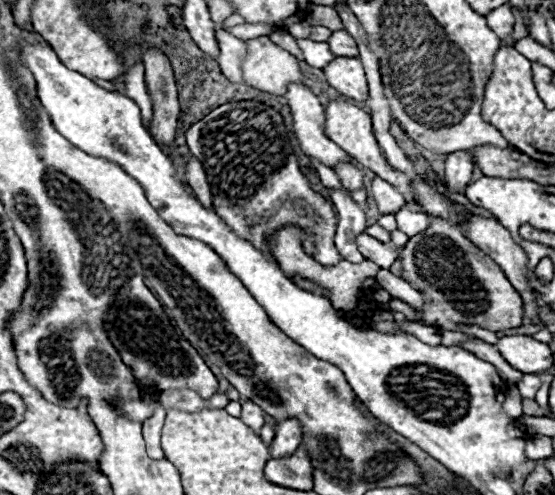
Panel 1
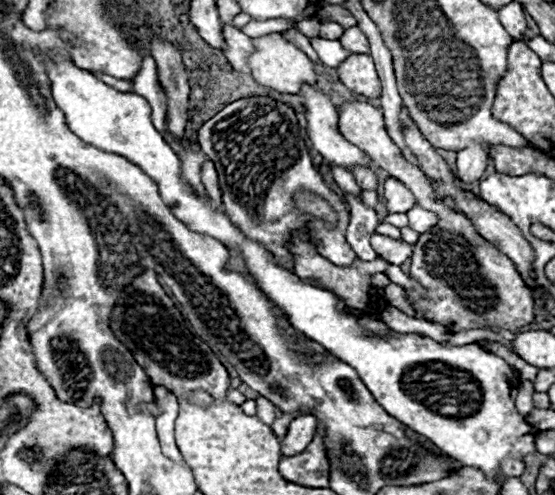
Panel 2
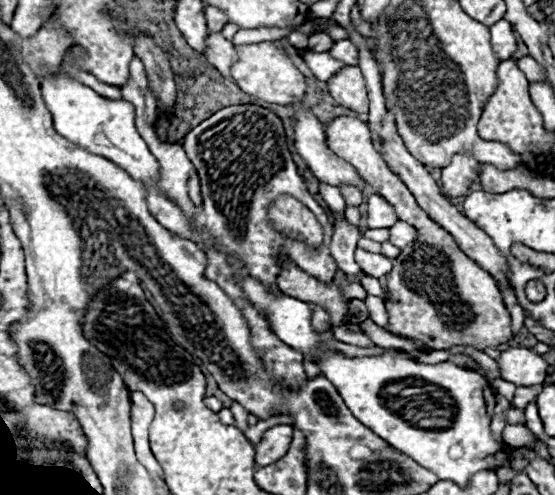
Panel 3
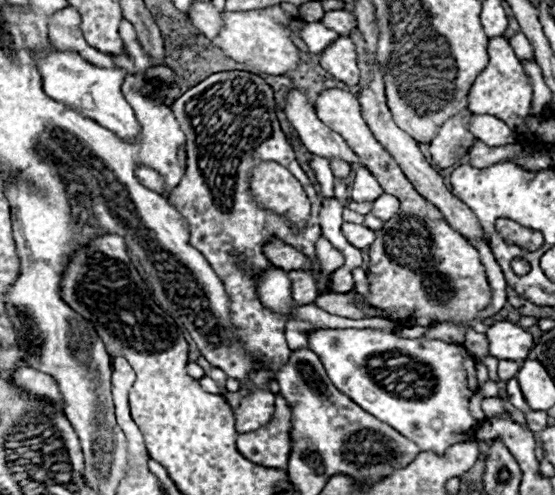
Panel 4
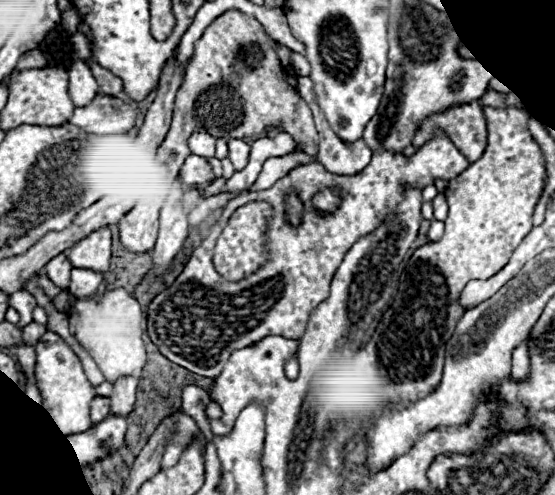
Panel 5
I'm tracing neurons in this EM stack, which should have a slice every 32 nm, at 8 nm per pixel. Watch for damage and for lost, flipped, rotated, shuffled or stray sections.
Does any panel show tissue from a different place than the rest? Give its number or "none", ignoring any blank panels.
none

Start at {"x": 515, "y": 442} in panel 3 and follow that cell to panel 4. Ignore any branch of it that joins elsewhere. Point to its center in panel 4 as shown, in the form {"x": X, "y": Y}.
{"x": 493, "y": 407}

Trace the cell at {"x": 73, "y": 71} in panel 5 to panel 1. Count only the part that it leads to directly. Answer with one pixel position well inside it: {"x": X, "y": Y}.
{"x": 435, "y": 54}

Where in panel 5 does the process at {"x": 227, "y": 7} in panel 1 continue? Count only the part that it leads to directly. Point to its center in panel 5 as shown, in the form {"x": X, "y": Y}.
{"x": 100, "y": 406}

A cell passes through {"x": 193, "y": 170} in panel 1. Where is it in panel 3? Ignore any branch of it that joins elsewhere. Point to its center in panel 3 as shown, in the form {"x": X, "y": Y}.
{"x": 195, "y": 188}

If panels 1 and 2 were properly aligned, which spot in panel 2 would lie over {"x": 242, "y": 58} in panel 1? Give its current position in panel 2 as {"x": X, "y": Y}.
{"x": 253, "y": 56}

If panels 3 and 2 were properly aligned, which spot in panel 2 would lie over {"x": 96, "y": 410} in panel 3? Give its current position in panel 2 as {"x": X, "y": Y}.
{"x": 119, "y": 406}

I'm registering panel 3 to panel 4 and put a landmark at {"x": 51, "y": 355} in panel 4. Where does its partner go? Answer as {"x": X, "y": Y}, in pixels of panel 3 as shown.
{"x": 69, "y": 392}

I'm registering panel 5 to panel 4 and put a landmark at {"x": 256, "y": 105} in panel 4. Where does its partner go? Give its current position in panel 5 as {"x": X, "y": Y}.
{"x": 174, "y": 306}

